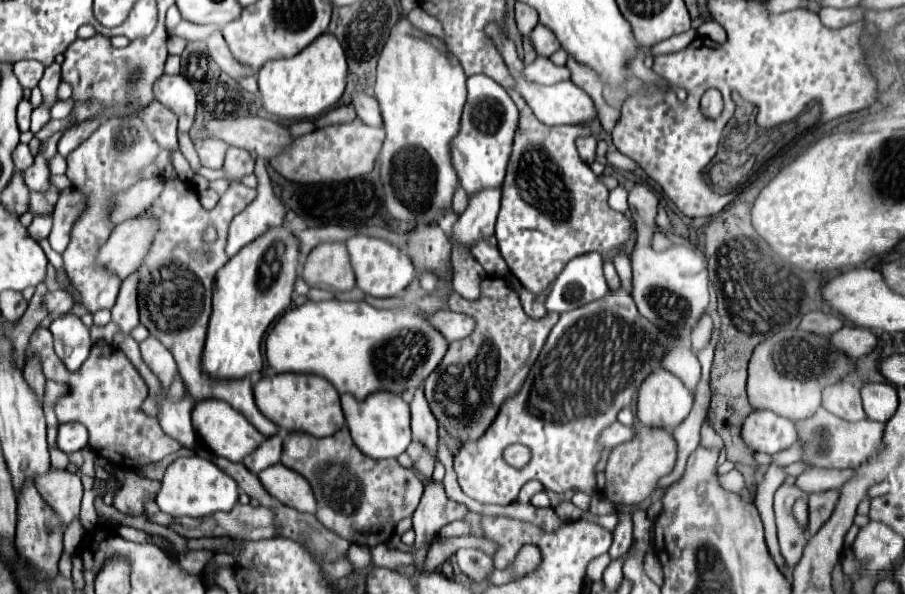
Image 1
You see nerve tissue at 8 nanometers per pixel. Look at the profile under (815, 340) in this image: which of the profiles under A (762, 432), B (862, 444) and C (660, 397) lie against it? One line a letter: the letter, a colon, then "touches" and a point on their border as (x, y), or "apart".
A: touches (775, 413)
B: touches (808, 417)
C: apart

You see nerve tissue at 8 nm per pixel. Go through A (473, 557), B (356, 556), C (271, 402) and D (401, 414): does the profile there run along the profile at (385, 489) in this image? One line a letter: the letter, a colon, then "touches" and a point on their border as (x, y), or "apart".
A: apart
B: touches (360, 544)
C: touches (336, 431)
D: touches (362, 451)

